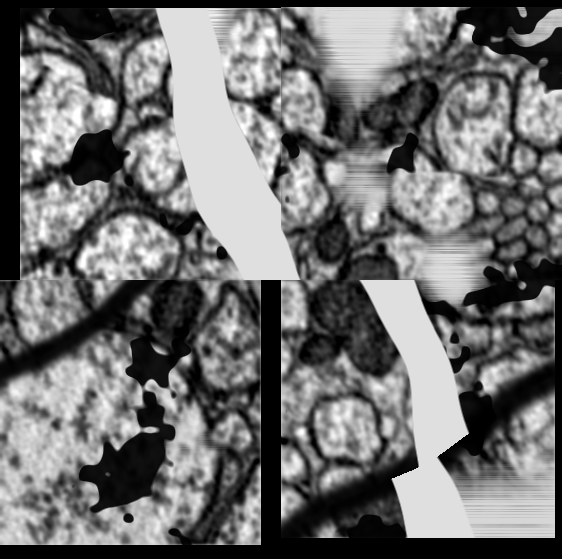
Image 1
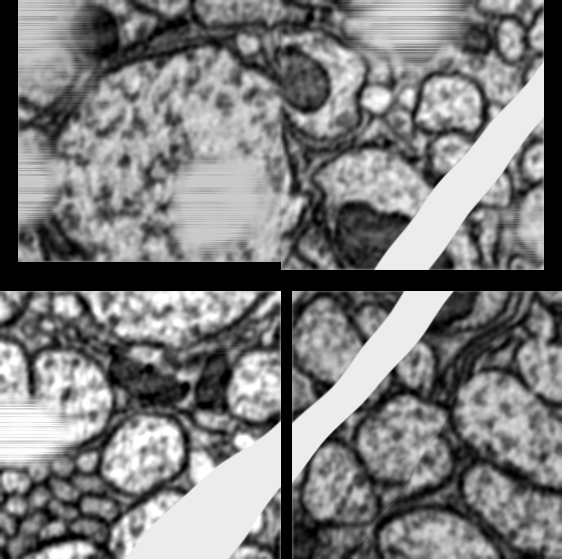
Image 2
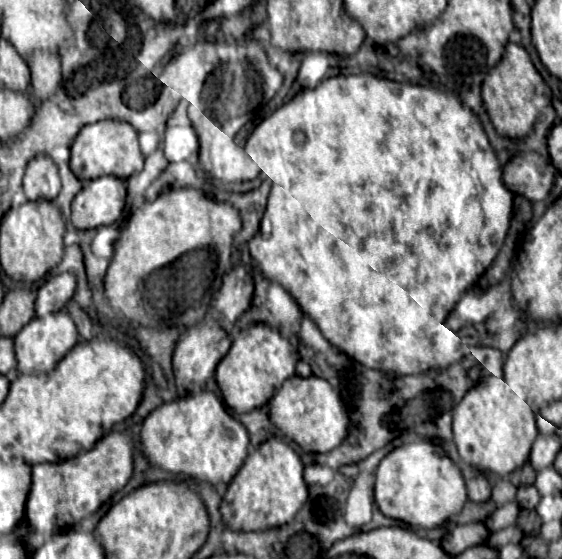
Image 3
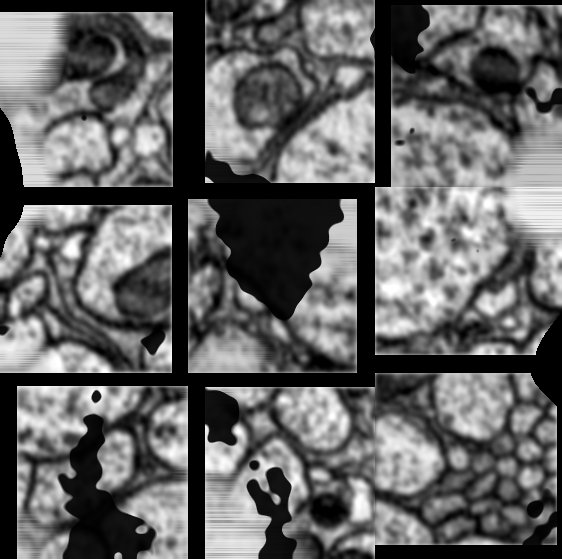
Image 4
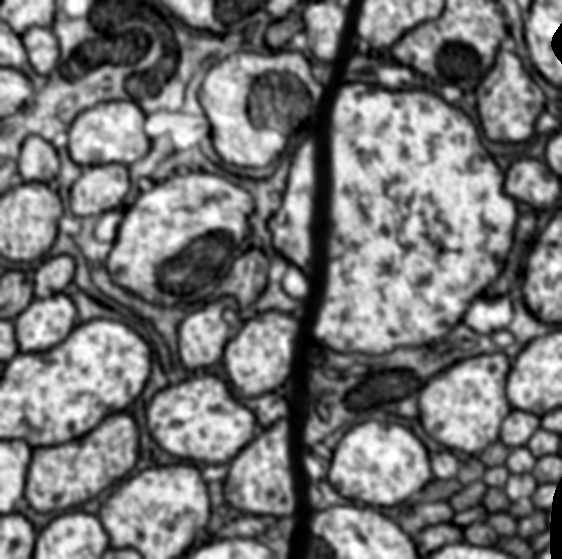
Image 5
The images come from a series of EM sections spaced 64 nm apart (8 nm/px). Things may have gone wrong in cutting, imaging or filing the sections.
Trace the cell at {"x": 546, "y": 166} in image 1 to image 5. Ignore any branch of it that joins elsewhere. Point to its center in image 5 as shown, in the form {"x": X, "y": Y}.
{"x": 543, "y": 443}

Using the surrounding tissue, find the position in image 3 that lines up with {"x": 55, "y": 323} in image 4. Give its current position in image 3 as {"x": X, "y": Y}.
{"x": 85, "y": 319}

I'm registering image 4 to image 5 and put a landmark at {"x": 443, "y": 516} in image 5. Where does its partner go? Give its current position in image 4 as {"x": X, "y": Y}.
{"x": 460, "y": 505}

